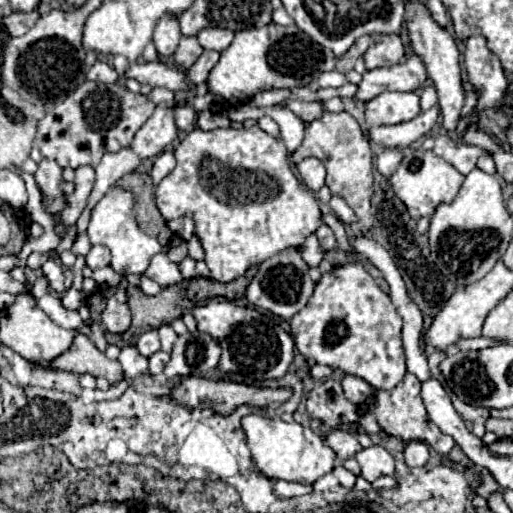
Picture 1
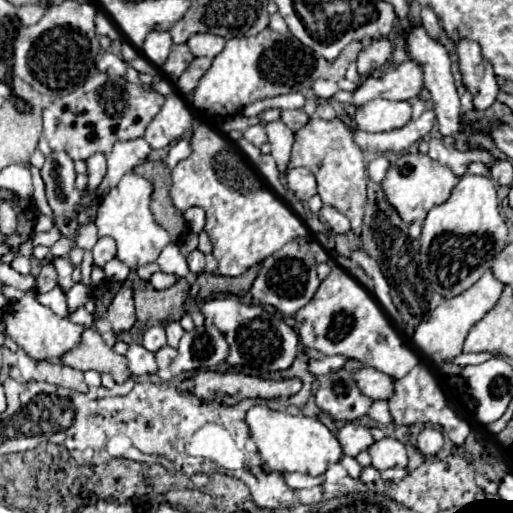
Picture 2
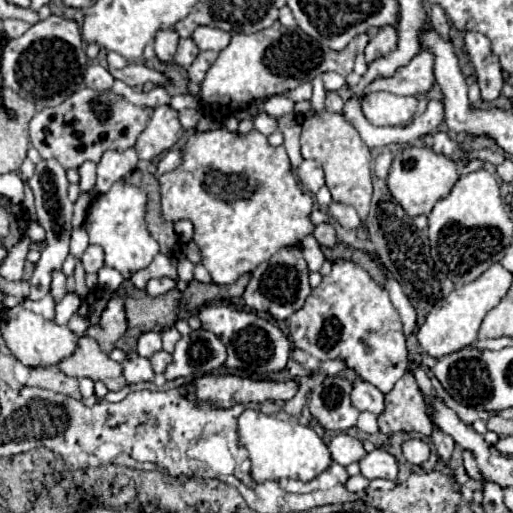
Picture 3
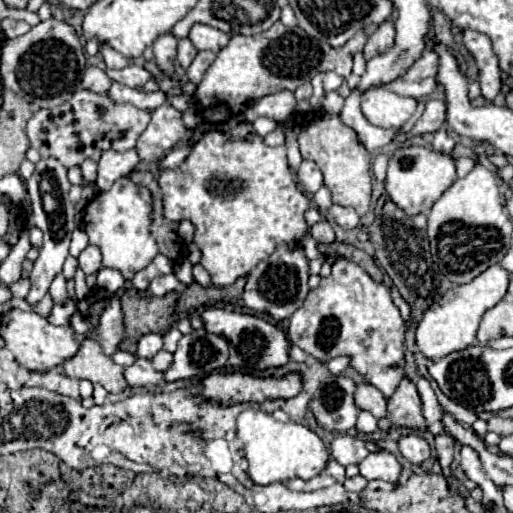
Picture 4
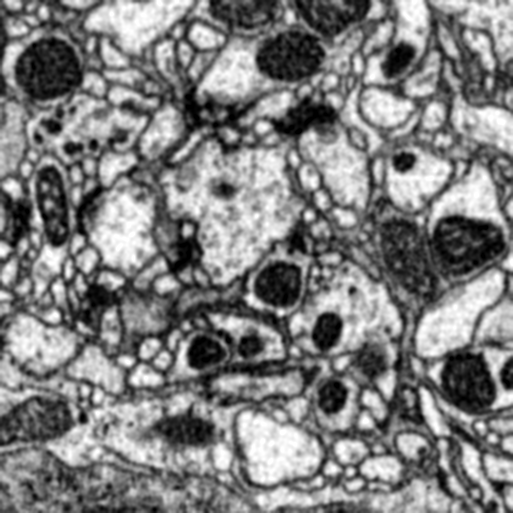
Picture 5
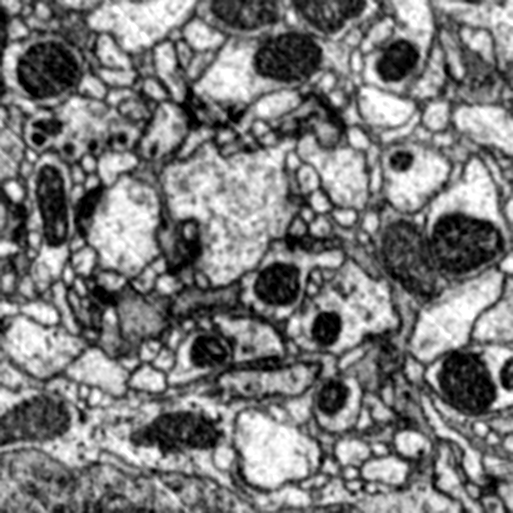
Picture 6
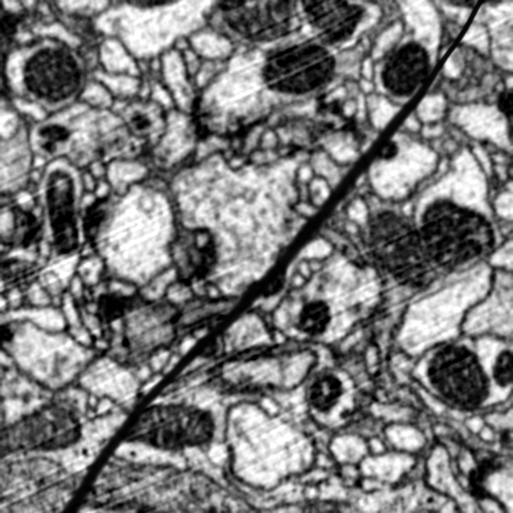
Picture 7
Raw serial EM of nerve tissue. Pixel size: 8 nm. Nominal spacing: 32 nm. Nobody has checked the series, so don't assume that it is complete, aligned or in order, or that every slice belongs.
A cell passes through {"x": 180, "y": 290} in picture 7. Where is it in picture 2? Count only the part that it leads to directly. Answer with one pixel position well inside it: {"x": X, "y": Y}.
{"x": 158, "y": 280}

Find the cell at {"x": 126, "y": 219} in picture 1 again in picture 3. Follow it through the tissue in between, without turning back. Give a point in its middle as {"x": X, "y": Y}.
{"x": 116, "y": 221}

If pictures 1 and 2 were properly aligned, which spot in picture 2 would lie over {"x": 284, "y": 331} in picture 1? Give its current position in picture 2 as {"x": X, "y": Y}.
{"x": 289, "y": 326}

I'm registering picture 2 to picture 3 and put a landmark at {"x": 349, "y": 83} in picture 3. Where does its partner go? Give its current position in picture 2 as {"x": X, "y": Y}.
{"x": 341, "y": 90}

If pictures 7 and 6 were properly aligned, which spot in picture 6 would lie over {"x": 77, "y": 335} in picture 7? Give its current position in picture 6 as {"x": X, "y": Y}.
{"x": 69, "y": 329}

